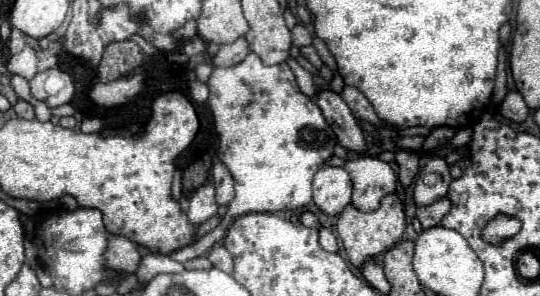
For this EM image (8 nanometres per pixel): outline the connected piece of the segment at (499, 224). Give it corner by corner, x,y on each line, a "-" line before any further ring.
499,215
493,221
489,221
489,225
483,229
483,239
489,241
489,243
499,243
501,239
513,237
519,229
521,229
519,219

